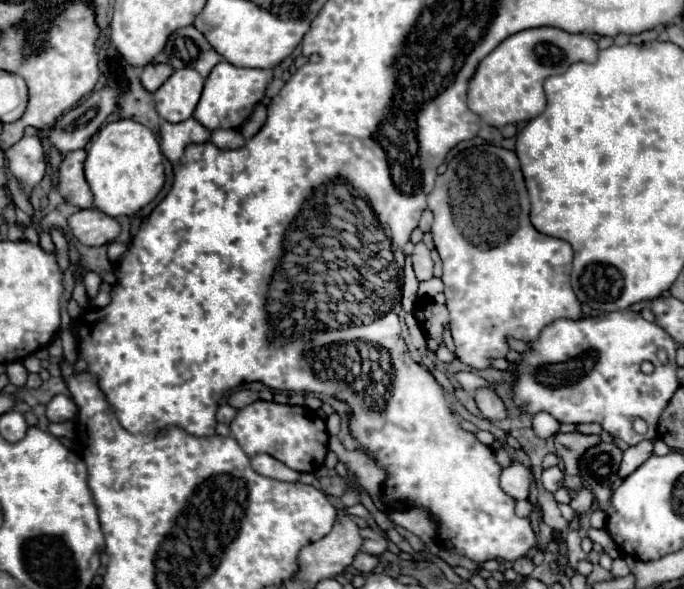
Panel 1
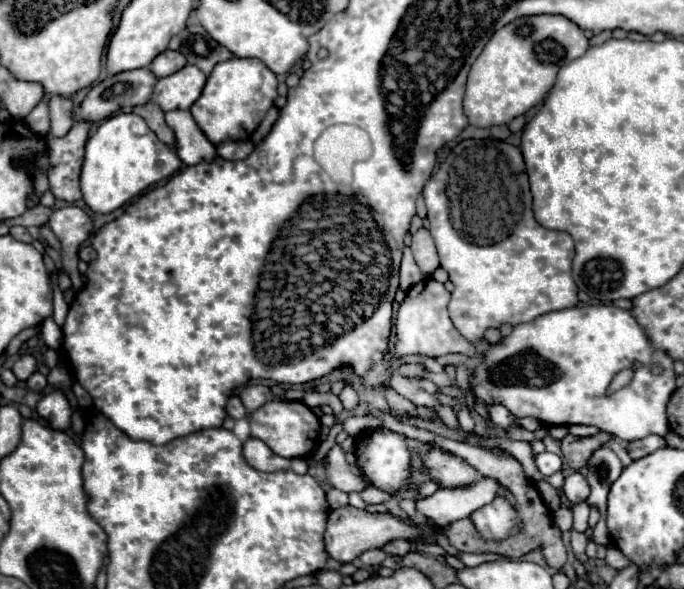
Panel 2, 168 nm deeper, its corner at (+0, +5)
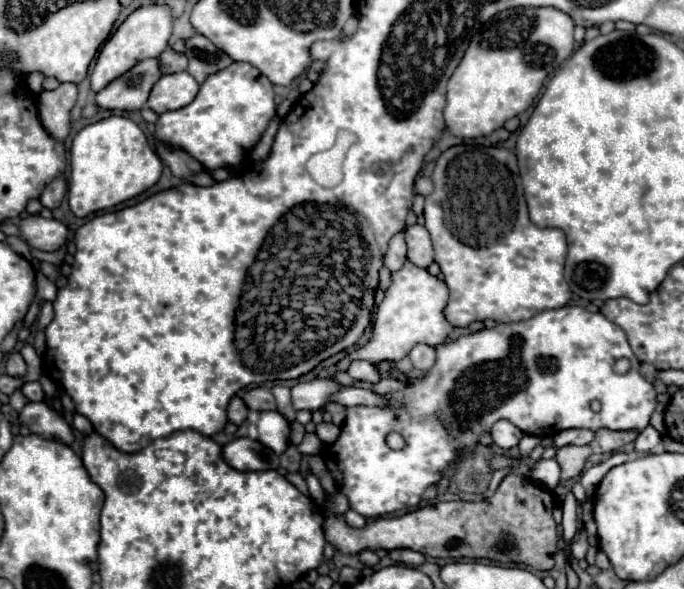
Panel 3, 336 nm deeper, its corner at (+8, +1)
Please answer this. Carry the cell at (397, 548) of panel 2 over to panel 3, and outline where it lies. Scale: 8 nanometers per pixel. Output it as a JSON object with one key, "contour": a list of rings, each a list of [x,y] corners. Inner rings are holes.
{"contour":[[[392,550],[392,552],[390,552],[390,558],[392,558],[394,562],[408,564],[408,566],[420,566],[420,564],[426,562],[424,554],[414,552],[414,550]]]}

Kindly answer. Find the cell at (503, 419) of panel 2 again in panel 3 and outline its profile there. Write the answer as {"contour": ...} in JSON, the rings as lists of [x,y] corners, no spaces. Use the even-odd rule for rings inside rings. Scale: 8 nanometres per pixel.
{"contour":[[[498,420],[490,434],[494,438],[494,444],[500,448],[514,448],[514,446],[518,446],[520,438],[524,436],[524,432],[520,428],[516,428],[514,424],[510,424],[508,420]]]}

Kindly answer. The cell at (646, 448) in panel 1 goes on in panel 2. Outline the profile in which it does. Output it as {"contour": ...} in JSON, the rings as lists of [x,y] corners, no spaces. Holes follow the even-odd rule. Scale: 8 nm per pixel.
{"contour":[[[646,436],[642,440],[634,440],[628,444],[628,454],[632,460],[638,460],[638,458],[644,458],[652,452],[656,452],[658,448],[664,448],[666,446],[666,440],[662,436]]]}

